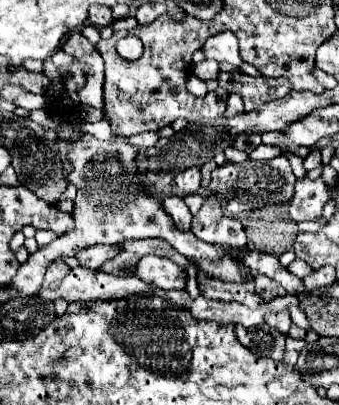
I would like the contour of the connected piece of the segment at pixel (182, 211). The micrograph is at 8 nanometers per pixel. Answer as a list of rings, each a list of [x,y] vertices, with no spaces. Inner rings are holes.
[[[177,195],[167,197],[167,199],[163,199],[161,207],[165,207],[165,211],[169,211],[169,215],[171,215],[173,223],[175,223],[175,227],[179,231],[189,231],[189,227],[191,227],[191,213],[189,213],[189,209],[183,203],[181,197],[177,197]]]

